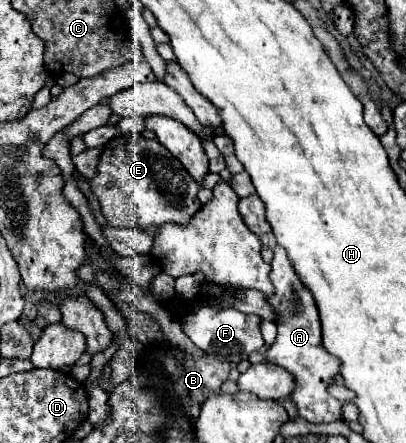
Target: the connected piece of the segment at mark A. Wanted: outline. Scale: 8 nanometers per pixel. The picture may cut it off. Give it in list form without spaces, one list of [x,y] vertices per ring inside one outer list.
[[[270,235],[260,237],[264,245],[274,247],[274,261],[272,261],[272,271],[270,271],[270,281],[276,287],[276,295],[270,297],[268,301],[272,303],[278,319],[278,337],[274,345],[268,347],[266,351],[266,361],[285,367],[296,381],[296,391],[292,393],[292,399],[296,401],[298,415],[310,423],[330,423],[342,419],[342,403],[332,397],[330,403],[330,393],[328,387],[334,383],[334,377],[340,373],[340,359],[330,355],[324,345],[322,345],[322,333],[320,333],[320,317],[318,309],[314,303],[312,293],[304,287],[304,283],[298,279],[286,249],[276,245],[276,241]]]

